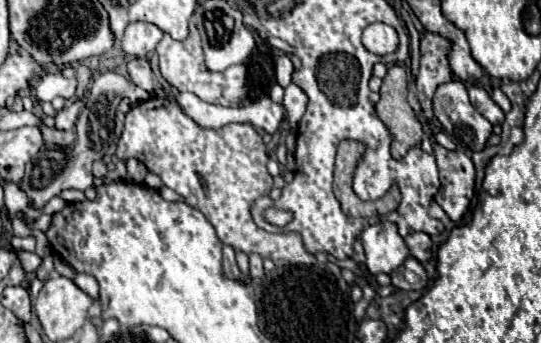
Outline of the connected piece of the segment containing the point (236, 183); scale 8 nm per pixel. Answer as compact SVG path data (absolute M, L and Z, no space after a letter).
M149 98L129 110L115 156L121 160L141 160L149 172L163 180L165 186L181 194L189 206L201 210L213 224L219 240L229 244L233 250L243 250L247 254L257 252L261 258L273 260L275 266L317 262L301 260L301 254L309 252L303 248L299 234L269 234L257 228L251 218L251 204L259 196L271 192L273 178L267 172L269 154L263 136L249 122L201 128L179 108L177 102Z

